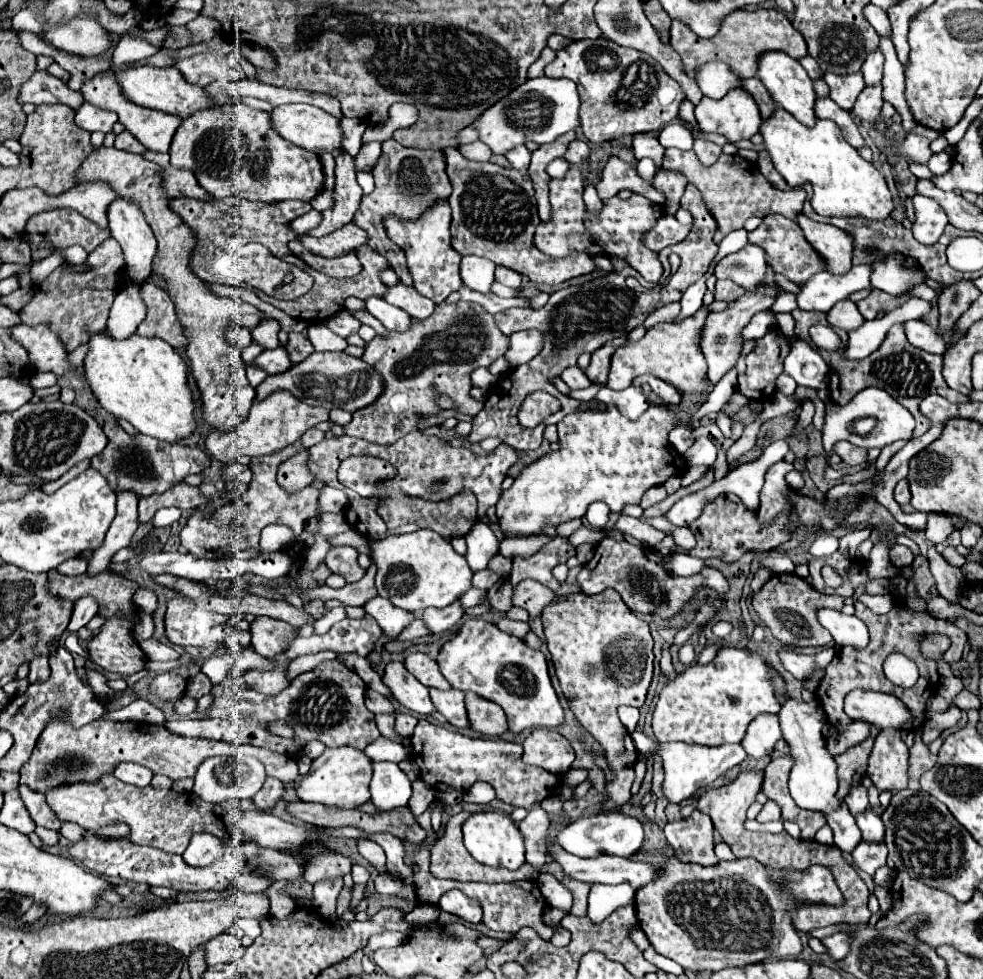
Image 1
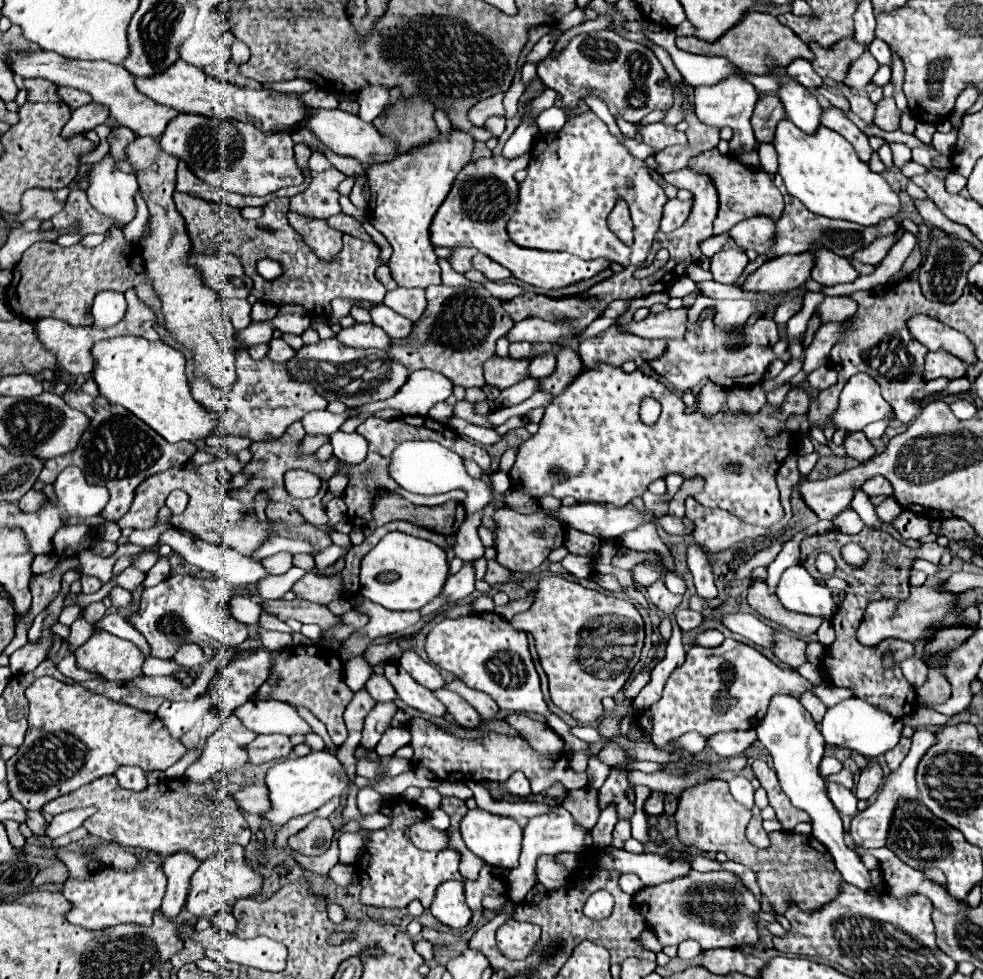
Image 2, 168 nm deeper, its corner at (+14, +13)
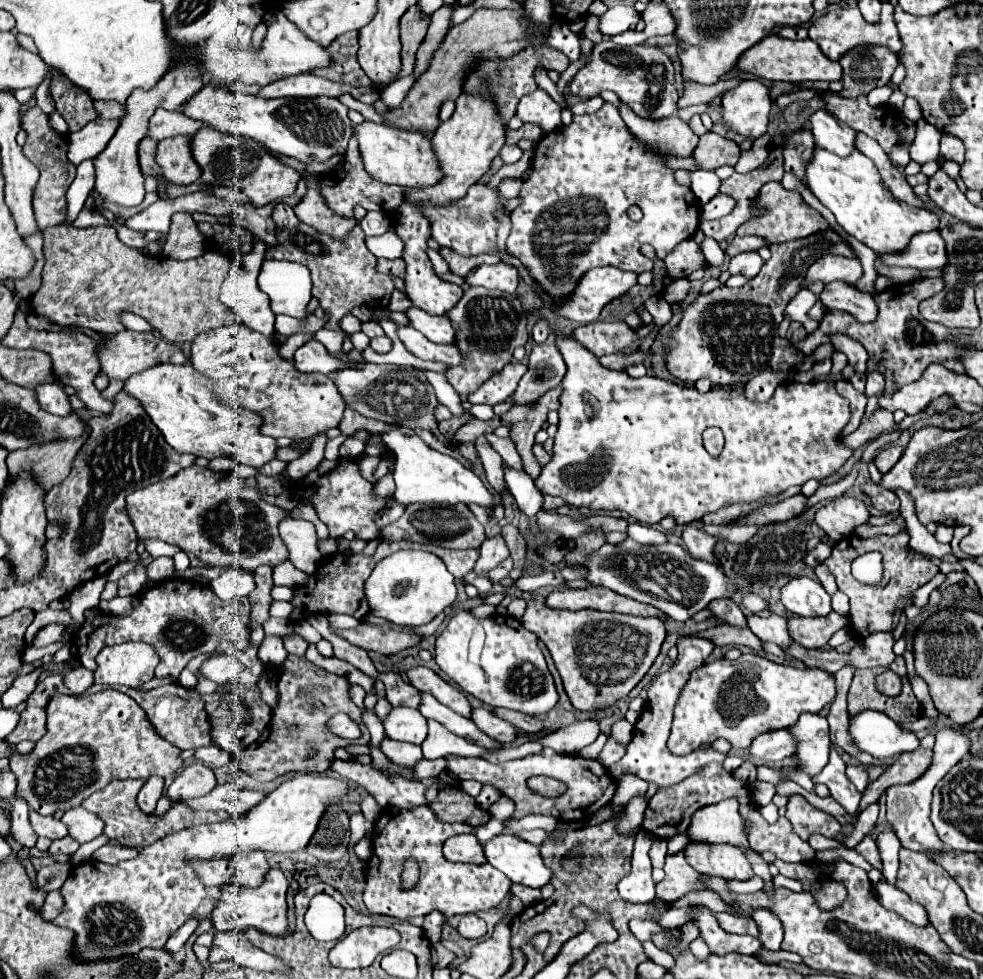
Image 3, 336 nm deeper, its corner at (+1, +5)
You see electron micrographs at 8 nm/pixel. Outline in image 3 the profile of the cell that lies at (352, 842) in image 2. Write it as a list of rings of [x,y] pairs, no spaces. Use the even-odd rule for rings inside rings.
[[[359,840],[359,842],[353,846],[353,850],[355,850],[355,854],[359,856],[359,860],[363,860],[363,862],[367,862],[367,860],[371,858],[371,852],[373,852],[369,840]]]

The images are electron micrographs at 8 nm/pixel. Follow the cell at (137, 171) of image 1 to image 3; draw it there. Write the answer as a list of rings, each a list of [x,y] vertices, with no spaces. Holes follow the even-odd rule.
[[[177,136],[157,144],[157,164],[163,176],[177,186],[193,184],[201,176],[201,170],[189,152],[189,140],[189,136]]]

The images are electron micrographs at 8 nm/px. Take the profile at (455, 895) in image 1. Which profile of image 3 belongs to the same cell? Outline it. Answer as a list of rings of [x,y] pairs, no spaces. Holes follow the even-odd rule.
[[[465,914],[461,916],[459,920],[459,926],[457,926],[457,932],[463,936],[463,938],[483,938],[485,932],[487,932],[487,926],[485,922],[477,916],[477,914]]]

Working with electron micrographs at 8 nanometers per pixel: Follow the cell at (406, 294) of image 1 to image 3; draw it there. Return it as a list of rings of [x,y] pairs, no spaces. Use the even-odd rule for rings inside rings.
[[[411,306],[405,314],[409,318],[409,324],[415,330],[423,332],[423,336],[427,336],[429,340],[433,340],[437,344],[455,342],[455,332],[453,332],[453,326],[447,316],[433,316],[433,314],[427,314],[415,306]]]

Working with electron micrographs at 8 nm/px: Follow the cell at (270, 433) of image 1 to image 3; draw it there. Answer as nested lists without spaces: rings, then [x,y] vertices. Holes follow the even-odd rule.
[[[241,322],[203,332],[193,340],[191,364],[213,382],[217,400],[225,406],[247,408],[263,418],[261,434],[271,438],[313,438],[317,432],[337,428],[345,402],[325,374],[297,372],[291,360],[277,356],[277,346]]]

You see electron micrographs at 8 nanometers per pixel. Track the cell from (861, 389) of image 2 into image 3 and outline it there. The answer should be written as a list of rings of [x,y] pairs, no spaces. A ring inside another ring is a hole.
[[[869,372],[867,376],[867,386],[865,386],[865,394],[871,398],[871,396],[877,396],[877,392],[883,392],[885,388],[885,380],[879,372]]]

